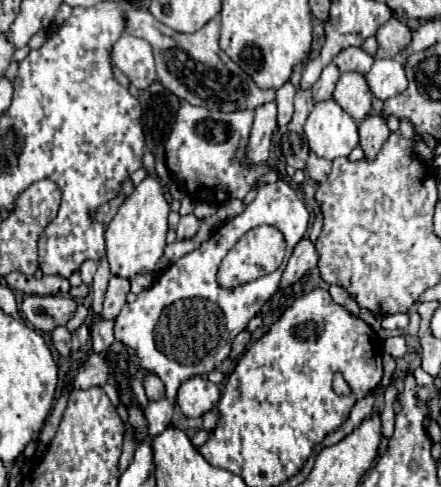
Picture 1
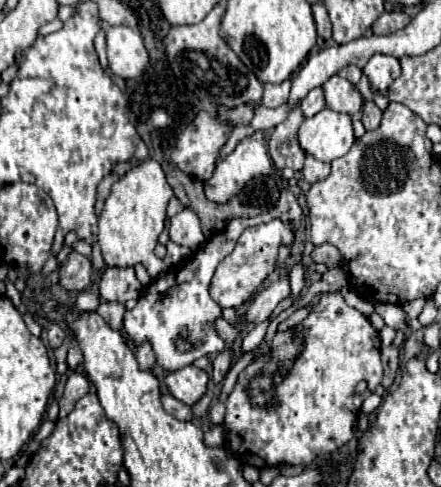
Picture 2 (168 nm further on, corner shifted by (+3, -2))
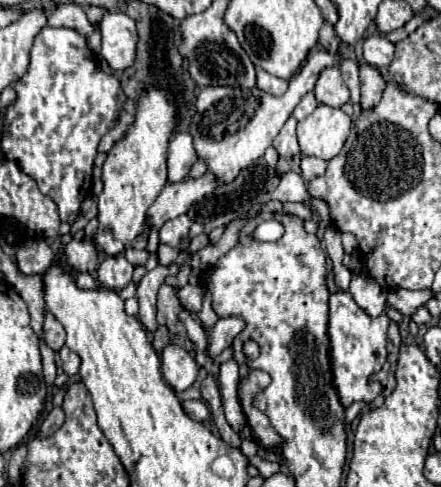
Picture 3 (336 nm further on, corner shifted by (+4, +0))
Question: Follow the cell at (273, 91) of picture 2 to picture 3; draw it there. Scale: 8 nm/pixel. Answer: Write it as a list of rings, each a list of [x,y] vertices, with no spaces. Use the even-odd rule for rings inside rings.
[[[257,69],[257,87],[271,93],[271,95],[281,95],[287,89],[287,81],[279,79],[279,77],[273,77],[263,69]]]

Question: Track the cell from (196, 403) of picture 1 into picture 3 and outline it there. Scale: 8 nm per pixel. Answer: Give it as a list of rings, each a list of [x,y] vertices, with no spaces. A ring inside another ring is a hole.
[[[169,343],[161,353],[161,371],[165,381],[175,391],[185,391],[197,379],[197,363],[191,353],[187,353],[177,343]]]

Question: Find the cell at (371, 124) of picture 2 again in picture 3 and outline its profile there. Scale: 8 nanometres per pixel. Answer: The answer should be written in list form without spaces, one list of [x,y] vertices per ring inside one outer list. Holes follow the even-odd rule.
[[[361,63],[359,75],[361,75],[361,107],[371,109],[373,105],[377,105],[377,101],[381,101],[381,93],[387,83],[381,71],[369,63]]]

